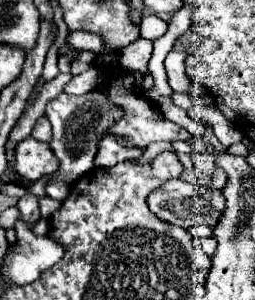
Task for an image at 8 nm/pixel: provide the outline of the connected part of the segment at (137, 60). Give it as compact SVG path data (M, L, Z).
M138 38L128 48L124 48L124 52L120 52L118 60L120 60L120 66L124 66L128 70L148 74L150 56L152 56L152 42Z

